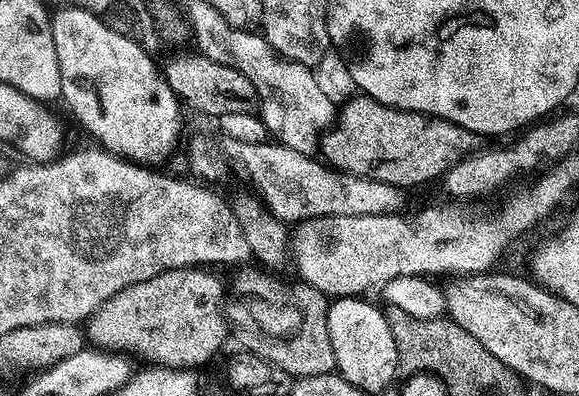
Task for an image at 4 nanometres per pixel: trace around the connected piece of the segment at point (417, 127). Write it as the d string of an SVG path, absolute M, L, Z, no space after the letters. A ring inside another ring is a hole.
M356 95L345 106L340 106L331 128L320 138L319 153L332 168L343 173L353 173L356 177L370 177L379 183L391 183L398 191L425 185L428 181L444 178L449 169L461 160L482 148L483 138L479 133L467 131L441 117L431 117L427 113L412 113L406 109L396 109L379 103L373 97Z

